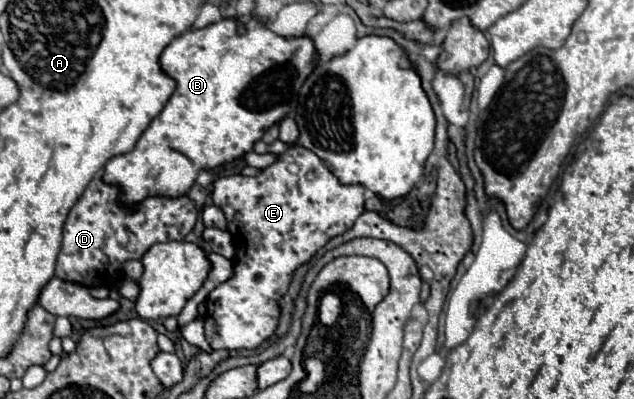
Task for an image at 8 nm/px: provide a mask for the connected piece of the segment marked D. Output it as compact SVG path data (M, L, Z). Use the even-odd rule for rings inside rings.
M95 178L67 216L63 228L63 246L57 256L55 276L93 288L115 288L123 280L123 262L141 260L157 242L183 240L195 226L197 208L187 196L181 198L145 198L133 210L117 204L119 188Z

